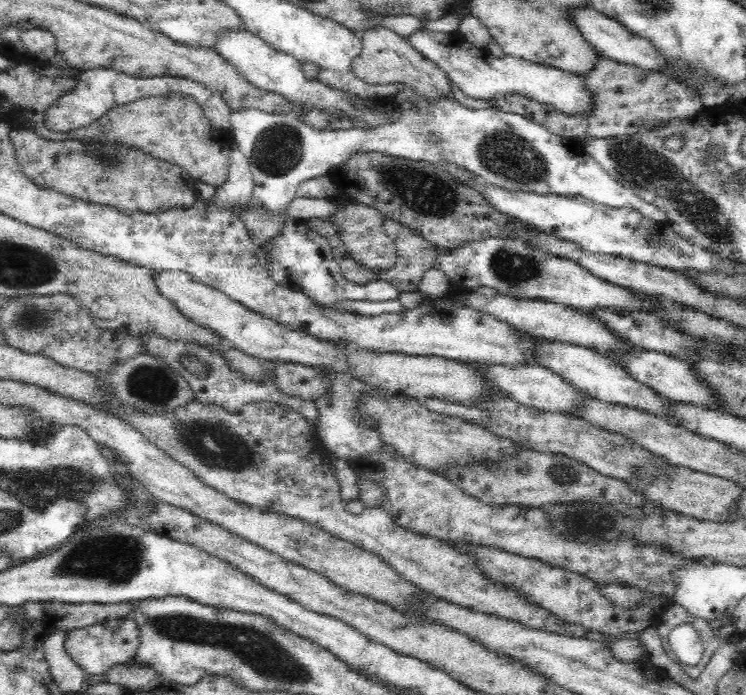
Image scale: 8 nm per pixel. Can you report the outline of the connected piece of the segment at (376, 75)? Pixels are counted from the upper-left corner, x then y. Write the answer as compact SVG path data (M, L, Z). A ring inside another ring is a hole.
M382 25L372 26L370 29L364 29L362 32L362 53L351 64L353 73L364 82L371 85L384 85L400 83L406 87L415 88L418 97L426 97L430 101L436 98L450 97L450 82L447 74L434 62L427 60L419 51L408 42L408 37L402 37L398 33Z

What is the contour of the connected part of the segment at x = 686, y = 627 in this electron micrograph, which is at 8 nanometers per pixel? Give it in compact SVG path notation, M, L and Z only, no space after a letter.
M680 622L669 632L669 643L675 656L684 664L696 666L703 655L704 647L696 627L691 622Z

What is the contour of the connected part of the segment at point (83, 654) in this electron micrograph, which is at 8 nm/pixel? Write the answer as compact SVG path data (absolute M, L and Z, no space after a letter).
M108 618L92 626L74 629L66 634L64 649L70 658L88 674L103 674L112 666L129 662L136 656L139 647L140 632L132 618Z

